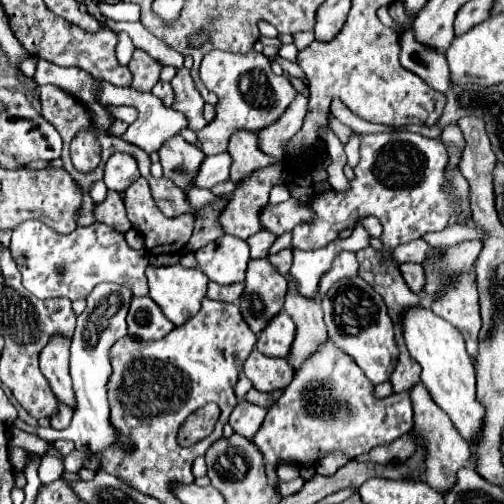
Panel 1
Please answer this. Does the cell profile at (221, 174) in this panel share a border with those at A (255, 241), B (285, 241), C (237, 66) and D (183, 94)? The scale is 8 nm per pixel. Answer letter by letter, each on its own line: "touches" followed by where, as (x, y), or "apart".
A: apart
B: apart
C: touches (215, 154)
D: apart

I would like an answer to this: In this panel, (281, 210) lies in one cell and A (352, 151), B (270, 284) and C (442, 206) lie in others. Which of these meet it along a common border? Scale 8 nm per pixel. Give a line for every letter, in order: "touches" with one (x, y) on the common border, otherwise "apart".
A: apart
B: apart
C: touches (307, 221)

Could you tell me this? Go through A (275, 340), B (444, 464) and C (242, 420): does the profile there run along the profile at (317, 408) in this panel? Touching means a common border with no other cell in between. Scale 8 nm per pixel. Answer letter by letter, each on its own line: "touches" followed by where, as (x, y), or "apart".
A: apart
B: touches (412, 409)
C: touches (261, 424)

